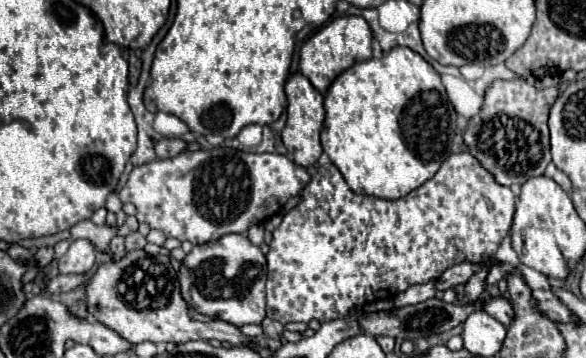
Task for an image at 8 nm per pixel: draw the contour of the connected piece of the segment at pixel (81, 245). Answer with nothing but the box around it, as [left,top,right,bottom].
[58,240,94,274]

